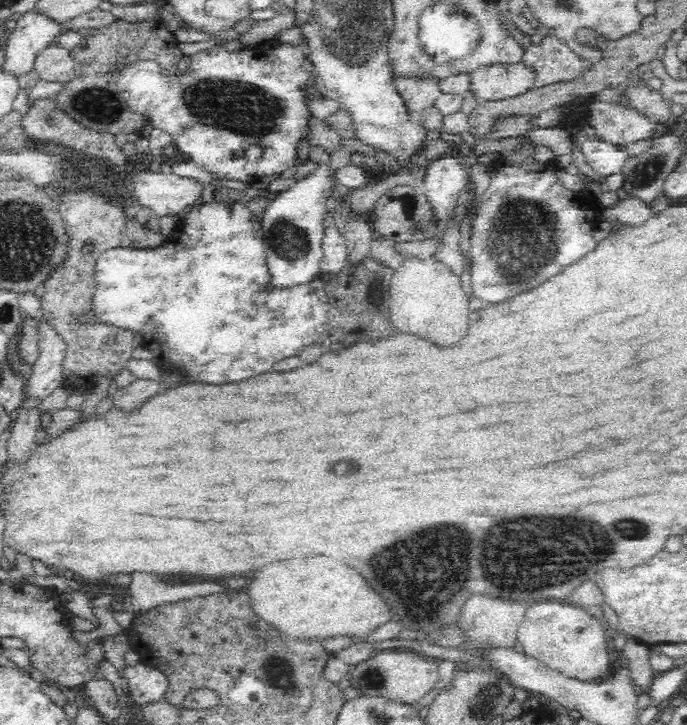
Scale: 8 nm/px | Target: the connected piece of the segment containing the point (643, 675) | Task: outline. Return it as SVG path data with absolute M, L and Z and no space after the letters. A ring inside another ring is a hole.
M627 636L622 657L636 688L642 692L648 691L654 679L652 676L654 670L648 660L647 644Z

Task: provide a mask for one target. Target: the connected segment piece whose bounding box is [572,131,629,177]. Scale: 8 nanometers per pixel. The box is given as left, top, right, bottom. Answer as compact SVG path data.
M584 131L572 135L572 139L579 146L592 170L600 176L607 177L621 172L624 163L629 159L626 149L590 138Z

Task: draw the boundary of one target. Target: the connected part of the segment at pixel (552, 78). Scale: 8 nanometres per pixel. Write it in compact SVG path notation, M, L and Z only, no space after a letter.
M546 35L539 45L532 44L524 50L521 60L526 61L538 72L531 88L570 80L584 74L583 59L576 56L576 53L555 35Z

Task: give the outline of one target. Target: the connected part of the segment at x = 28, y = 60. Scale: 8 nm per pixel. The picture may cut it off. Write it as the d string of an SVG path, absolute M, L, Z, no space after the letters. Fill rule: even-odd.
M27 11L8 33L6 58L2 69L21 76L34 70L36 55L55 43L62 33L60 24L48 15Z

